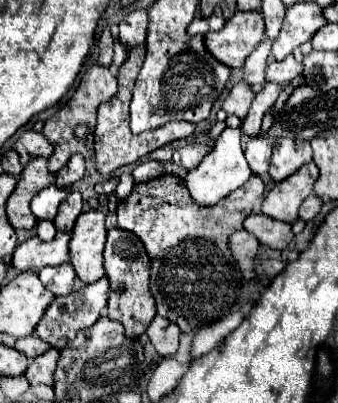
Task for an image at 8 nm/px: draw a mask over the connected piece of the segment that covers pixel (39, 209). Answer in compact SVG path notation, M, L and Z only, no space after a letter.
M47 187L45 191L41 191L33 201L31 201L31 211L37 219L49 219L53 221L53 217L57 215L57 207L59 203L65 199L67 191L59 189L59 187Z

